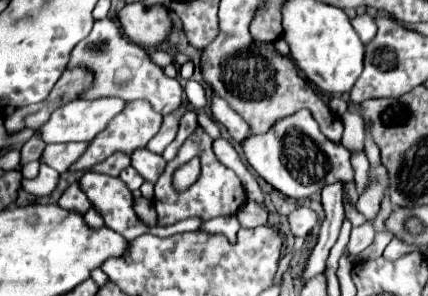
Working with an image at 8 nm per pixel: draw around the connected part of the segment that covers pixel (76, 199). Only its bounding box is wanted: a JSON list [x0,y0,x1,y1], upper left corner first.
[59,184,91,214]

